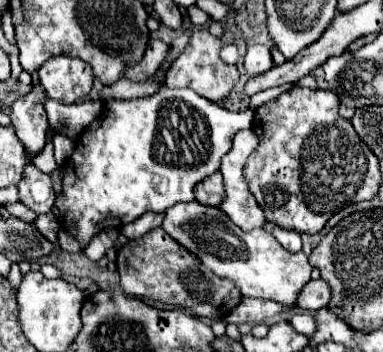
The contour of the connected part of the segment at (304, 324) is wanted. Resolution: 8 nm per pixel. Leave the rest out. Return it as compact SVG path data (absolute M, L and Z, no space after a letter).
M295 314L295 316L291 318L291 326L295 326L297 332L309 336L311 330L315 330L315 320L313 320L309 314L301 314L301 316Z

